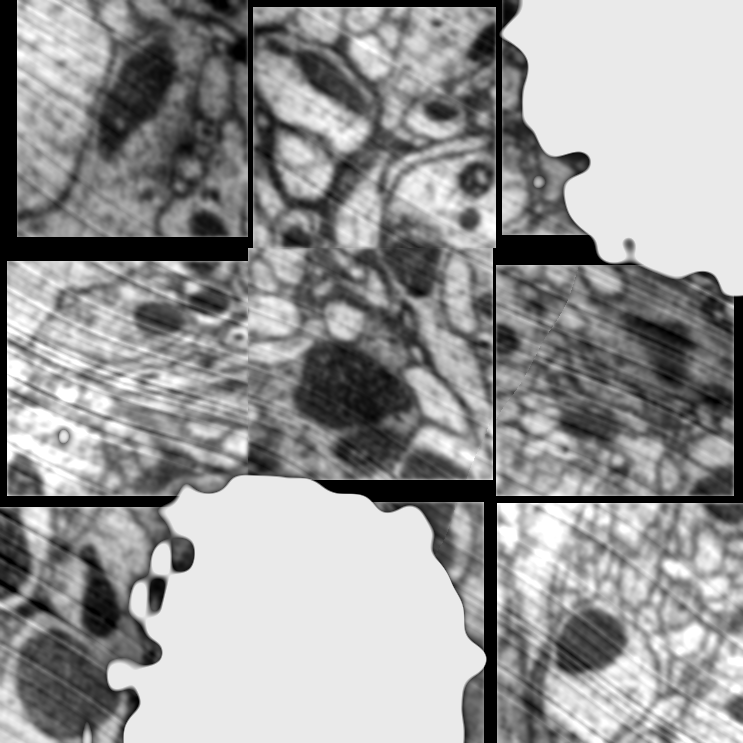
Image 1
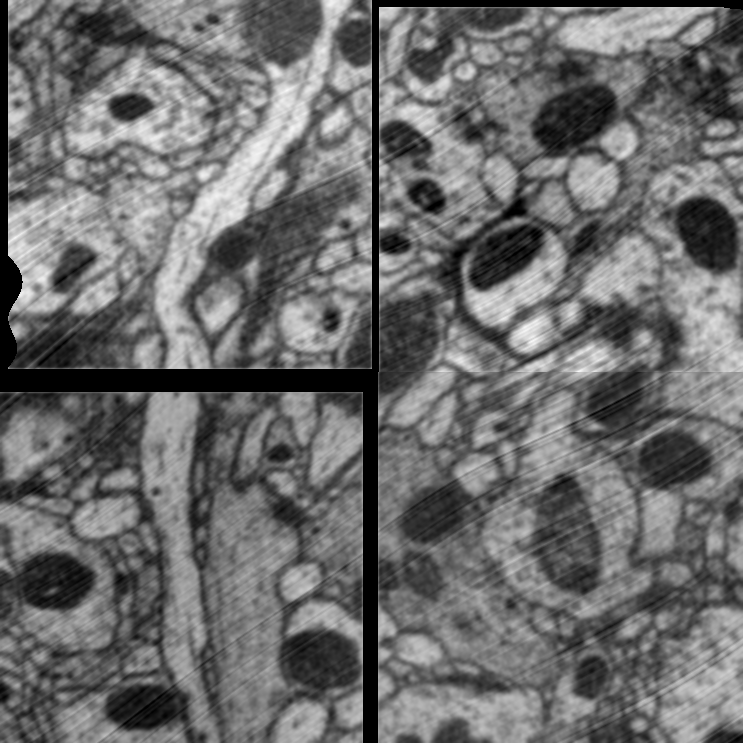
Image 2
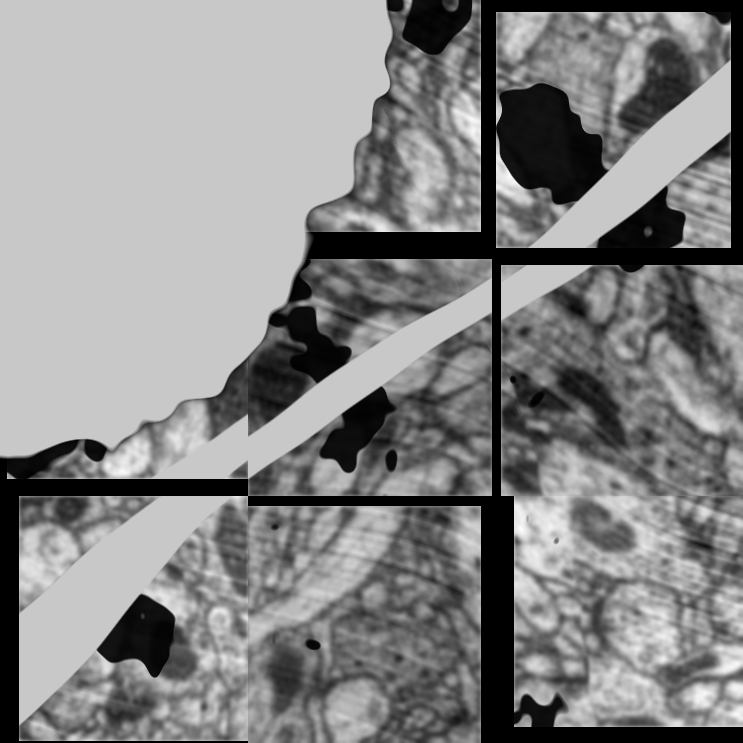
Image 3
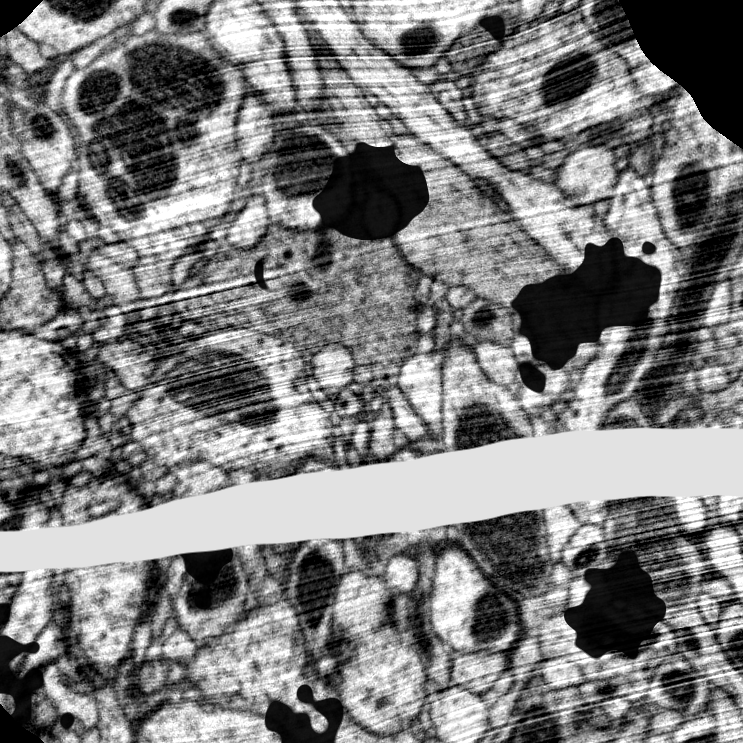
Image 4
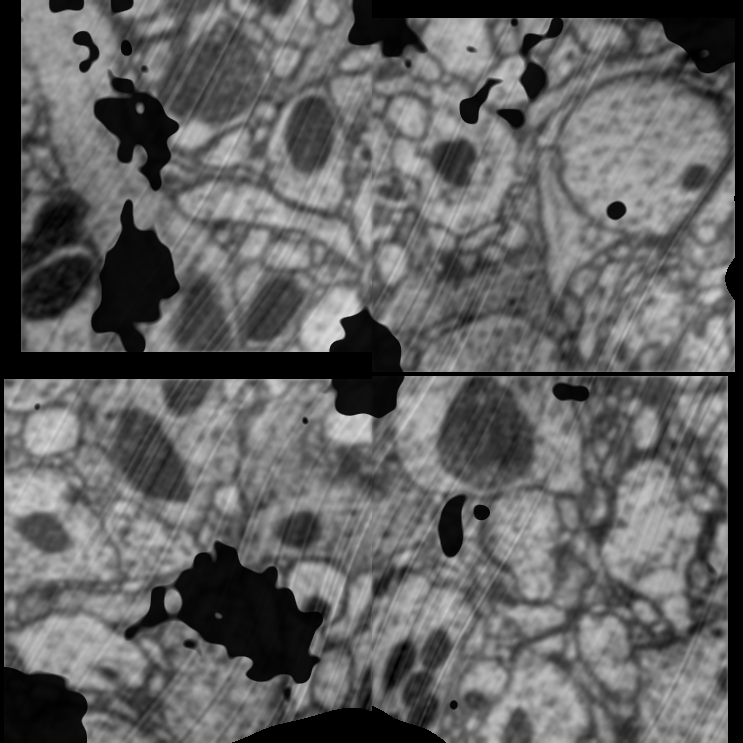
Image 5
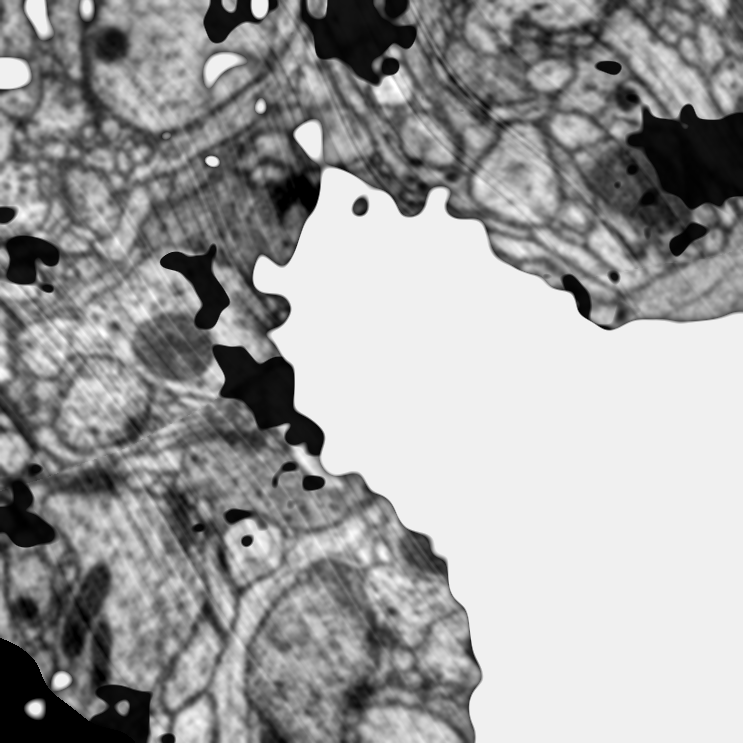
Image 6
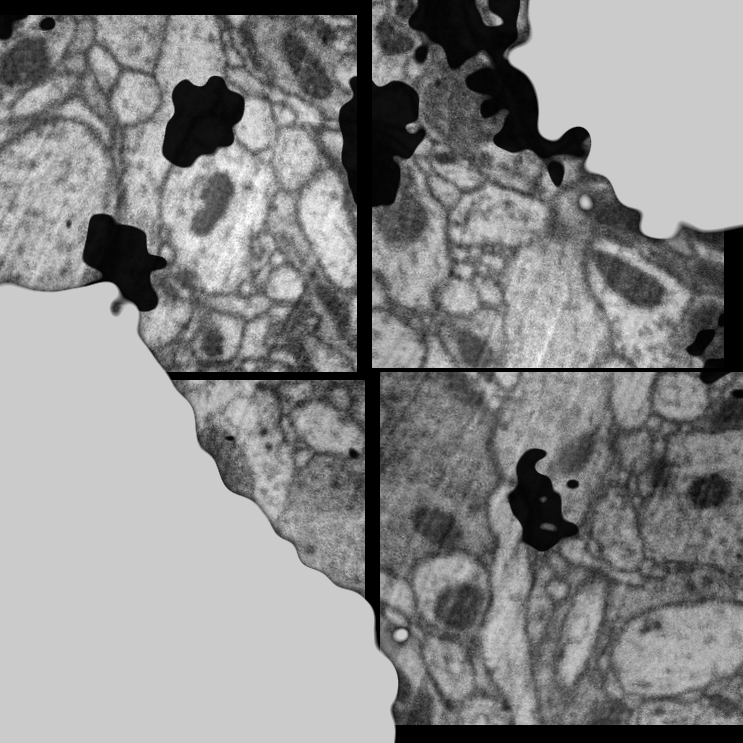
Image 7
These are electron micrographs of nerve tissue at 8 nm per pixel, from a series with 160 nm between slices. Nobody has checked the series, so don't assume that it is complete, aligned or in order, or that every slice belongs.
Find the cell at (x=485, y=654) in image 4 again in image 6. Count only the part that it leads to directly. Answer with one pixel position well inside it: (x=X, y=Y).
(x=426, y=139)

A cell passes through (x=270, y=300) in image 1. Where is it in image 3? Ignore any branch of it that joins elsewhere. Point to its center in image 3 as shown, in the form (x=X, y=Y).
(x=351, y=558)

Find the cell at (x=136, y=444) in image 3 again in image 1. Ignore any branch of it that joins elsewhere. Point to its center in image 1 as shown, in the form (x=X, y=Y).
(x=718, y=451)

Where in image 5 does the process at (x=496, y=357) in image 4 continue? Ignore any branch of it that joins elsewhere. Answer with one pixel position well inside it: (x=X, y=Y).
(x=283, y=256)

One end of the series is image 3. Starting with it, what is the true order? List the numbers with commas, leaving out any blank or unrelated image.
3, 6, 5, 7, 4, 2, 1

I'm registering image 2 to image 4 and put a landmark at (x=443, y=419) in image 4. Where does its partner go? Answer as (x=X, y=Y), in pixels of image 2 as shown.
(x=414, y=376)

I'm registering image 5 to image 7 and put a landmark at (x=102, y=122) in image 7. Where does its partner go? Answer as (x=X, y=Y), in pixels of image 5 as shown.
(x=572, y=80)

